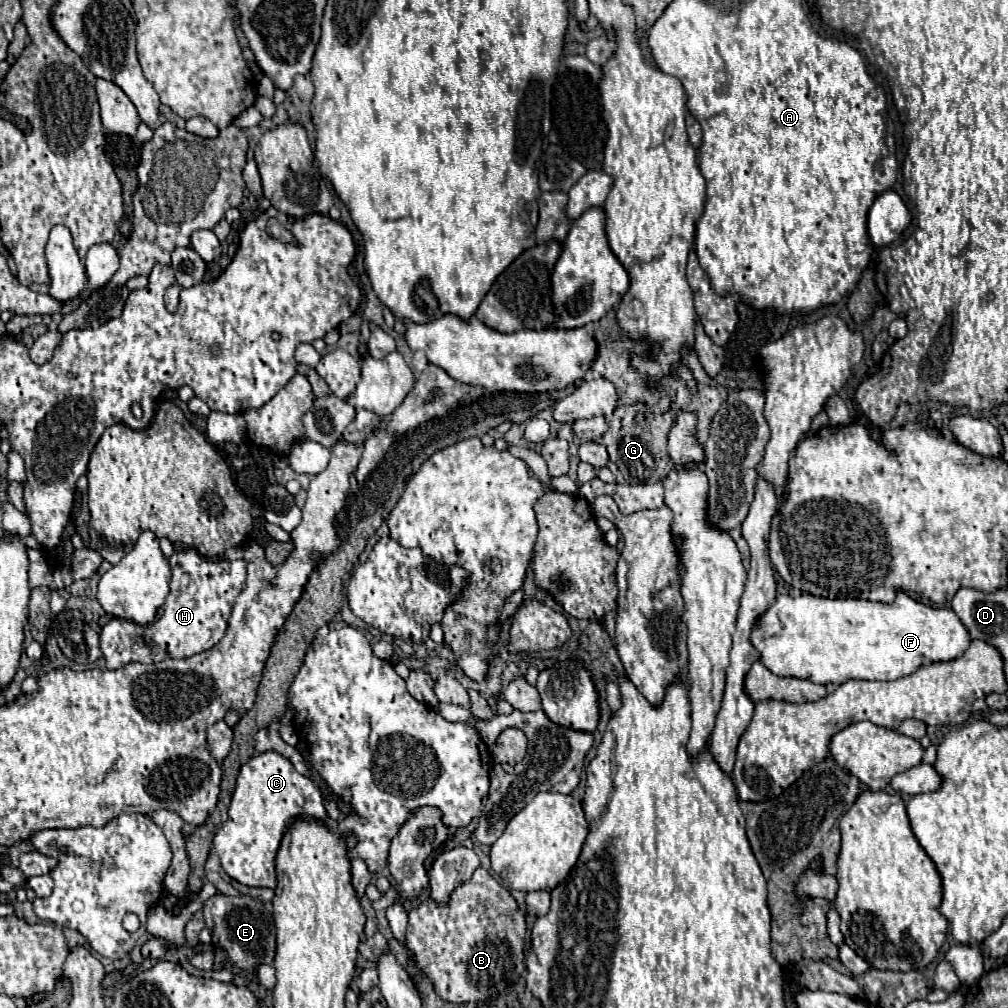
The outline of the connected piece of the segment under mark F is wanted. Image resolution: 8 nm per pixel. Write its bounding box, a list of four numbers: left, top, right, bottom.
[749,593,971,685]

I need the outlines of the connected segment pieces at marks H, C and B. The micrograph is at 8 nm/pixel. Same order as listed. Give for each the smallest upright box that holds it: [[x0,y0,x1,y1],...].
[[101,549,247,669],[213,751,327,889],[405,867,525,1003]]

